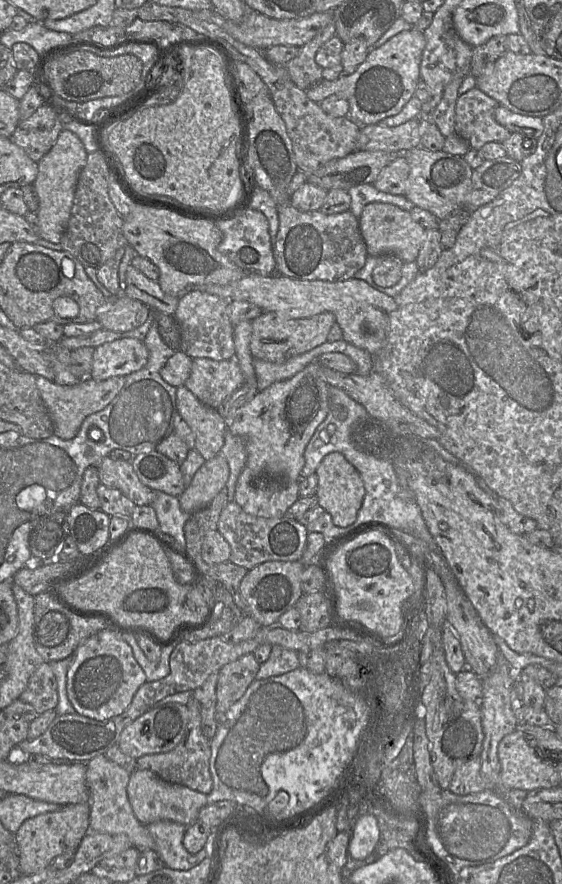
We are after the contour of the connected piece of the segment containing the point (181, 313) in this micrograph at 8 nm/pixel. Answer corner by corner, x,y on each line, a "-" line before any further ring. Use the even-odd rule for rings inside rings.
188,289
180,295
173,314
180,331
180,351
194,358
224,361
235,358
234,325
228,315
229,302
201,289

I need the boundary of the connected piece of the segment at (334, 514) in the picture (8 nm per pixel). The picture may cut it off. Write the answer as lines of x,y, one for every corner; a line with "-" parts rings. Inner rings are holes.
332,452
323,458
315,474
318,477
318,505
331,515
334,525
352,525
357,519
365,496
364,483
358,471
340,452

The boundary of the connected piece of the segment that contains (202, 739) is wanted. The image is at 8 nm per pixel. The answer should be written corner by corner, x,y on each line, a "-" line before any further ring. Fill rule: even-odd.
191,698
187,708
189,710
189,721
184,736
178,745
166,753
149,754
138,758
136,769
149,770
166,782
186,786
208,795
213,788
213,780
209,770
210,740
203,735
201,730
201,714
198,702

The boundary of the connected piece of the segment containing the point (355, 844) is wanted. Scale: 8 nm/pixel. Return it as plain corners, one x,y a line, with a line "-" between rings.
374,816
359,817
348,845
350,856
356,860
366,859
374,851
379,841
379,835
378,823

